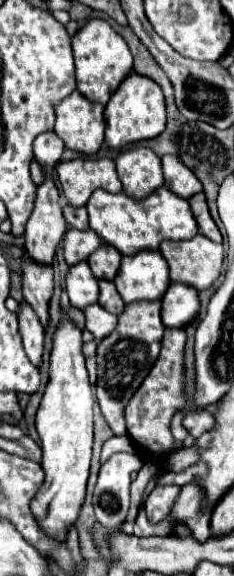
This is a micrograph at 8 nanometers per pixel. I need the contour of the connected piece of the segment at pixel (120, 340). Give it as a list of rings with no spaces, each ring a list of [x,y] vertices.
[[[141,301],[141,303],[125,305],[125,311],[119,315],[119,321],[113,333],[97,343],[97,373],[99,373],[97,375],[97,401],[101,405],[103,417],[107,419],[115,435],[127,433],[123,409],[159,357],[161,339],[165,331],[159,311],[161,311],[159,301]]]

